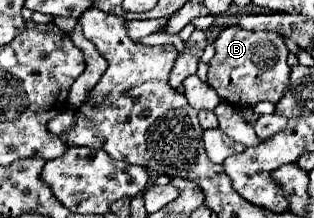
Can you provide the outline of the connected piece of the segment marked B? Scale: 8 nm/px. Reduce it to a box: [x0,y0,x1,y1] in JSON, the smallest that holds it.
[208,25,290,107]

